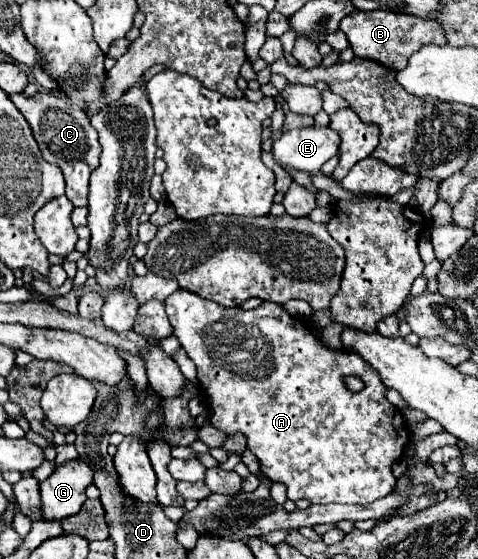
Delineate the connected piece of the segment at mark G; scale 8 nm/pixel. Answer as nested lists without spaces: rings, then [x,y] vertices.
[[[80,458],[68,460],[40,482],[46,520],[62,520],[78,514],[86,502],[86,488],[94,482],[94,470]]]

